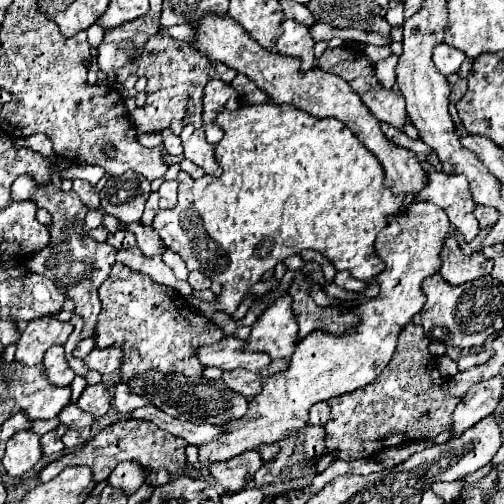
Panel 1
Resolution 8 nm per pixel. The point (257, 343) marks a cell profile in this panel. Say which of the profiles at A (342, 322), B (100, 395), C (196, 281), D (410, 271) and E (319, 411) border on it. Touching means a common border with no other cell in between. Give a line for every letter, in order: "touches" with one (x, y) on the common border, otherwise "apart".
A: touches (294, 318)
B: apart
C: apart
D: touches (292, 353)
E: apart

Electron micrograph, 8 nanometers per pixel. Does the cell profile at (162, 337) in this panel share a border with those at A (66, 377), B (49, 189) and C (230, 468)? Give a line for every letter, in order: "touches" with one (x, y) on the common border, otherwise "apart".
A: apart
B: touches (99, 296)
C: apart

